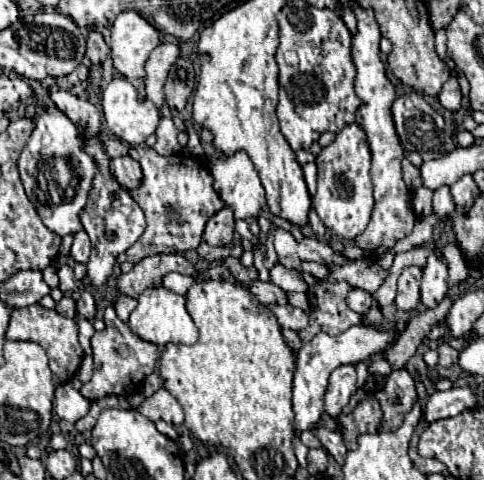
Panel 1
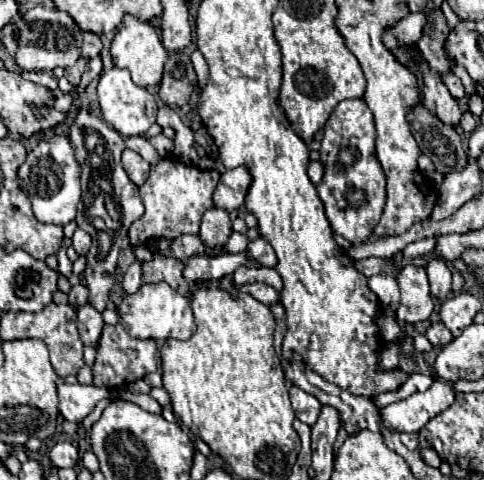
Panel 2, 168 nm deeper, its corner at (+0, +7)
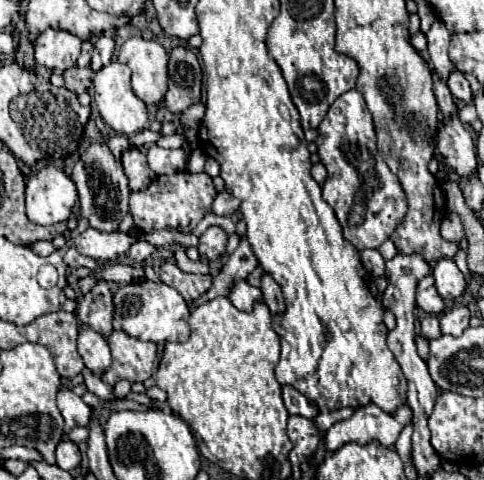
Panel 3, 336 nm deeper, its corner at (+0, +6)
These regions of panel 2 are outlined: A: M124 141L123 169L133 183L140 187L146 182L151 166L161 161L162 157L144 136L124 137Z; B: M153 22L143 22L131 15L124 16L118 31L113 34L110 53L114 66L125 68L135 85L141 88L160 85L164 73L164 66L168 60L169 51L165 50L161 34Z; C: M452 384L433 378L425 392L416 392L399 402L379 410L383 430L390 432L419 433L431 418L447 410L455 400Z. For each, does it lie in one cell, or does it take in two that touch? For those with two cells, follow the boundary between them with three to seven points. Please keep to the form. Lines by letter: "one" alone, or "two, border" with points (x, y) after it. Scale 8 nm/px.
A: two, border (126, 147), (138, 152), (152, 164)
B: one
C: one

